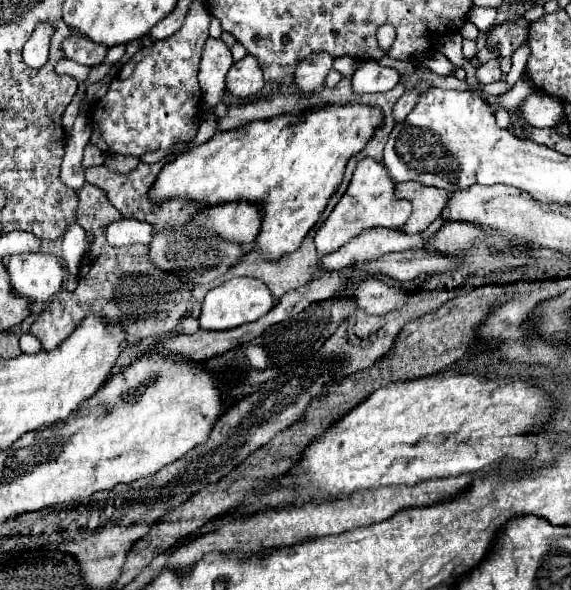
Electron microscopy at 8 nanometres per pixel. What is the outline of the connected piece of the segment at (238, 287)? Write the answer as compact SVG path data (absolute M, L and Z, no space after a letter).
M236 277L230 279L226 283L222 283L220 287L208 291L204 303L202 303L202 311L200 311L200 327L208 329L208 331L224 331L224 329L234 329L238 325L250 323L260 319L262 315L266 315L270 309L274 307L270 289L254 277Z

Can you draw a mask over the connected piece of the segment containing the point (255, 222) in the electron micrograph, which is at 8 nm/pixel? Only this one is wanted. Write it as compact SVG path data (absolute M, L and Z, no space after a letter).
M222 203L192 217L198 227L206 227L220 237L240 241L250 245L256 241L262 227L262 207L252 207L252 203Z

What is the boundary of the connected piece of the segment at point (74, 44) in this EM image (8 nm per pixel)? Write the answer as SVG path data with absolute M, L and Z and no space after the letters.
M72 35L64 43L64 51L66 51L68 59L82 63L82 65L88 65L88 67L94 67L94 65L100 65L104 61L108 47L102 47L100 43L94 43L92 39Z

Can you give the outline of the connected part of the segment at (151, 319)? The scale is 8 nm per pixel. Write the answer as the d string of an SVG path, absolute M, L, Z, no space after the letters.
M84 185L76 189L78 195L78 211L76 221L86 231L94 233L92 247L84 253L84 259L80 263L80 281L76 291L60 291L46 303L42 315L32 323L30 333L36 335L42 343L42 347L52 349L62 339L66 339L76 323L80 323L90 313L104 313L104 317L110 323L118 323L128 333L128 339L146 339L160 333L172 331L182 315L188 309L190 303L190 285L182 283L176 275L164 273L156 269L148 261L148 247L134 245L134 247L110 247L106 243L106 225L112 223L114 215L120 215L118 209L114 209L106 197L100 193L98 187Z

